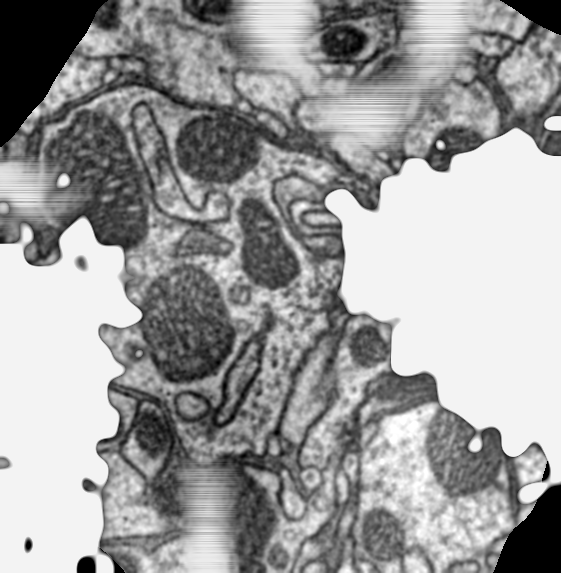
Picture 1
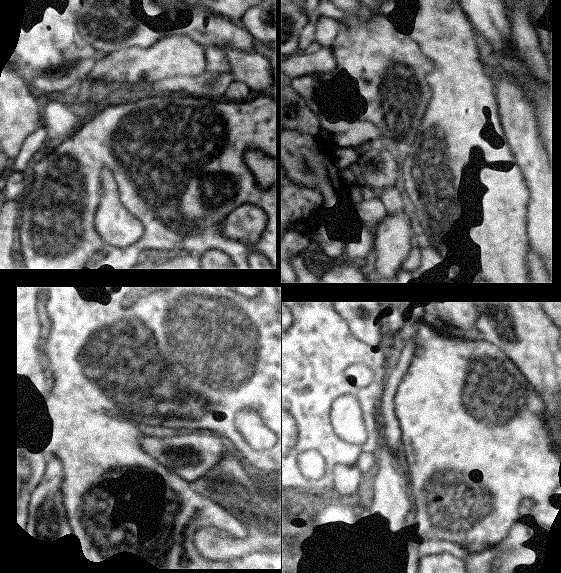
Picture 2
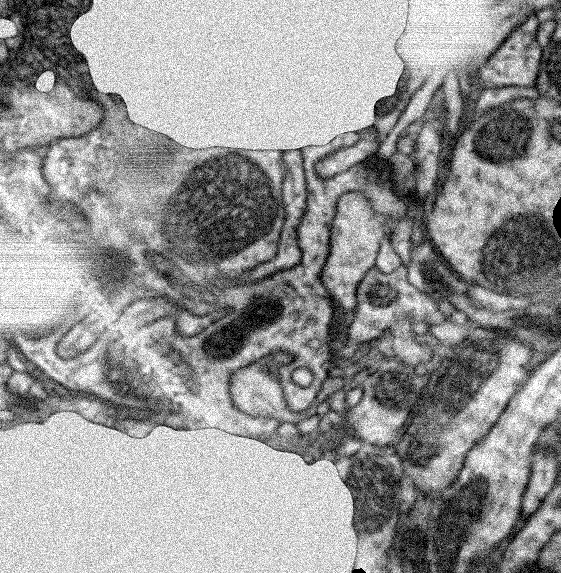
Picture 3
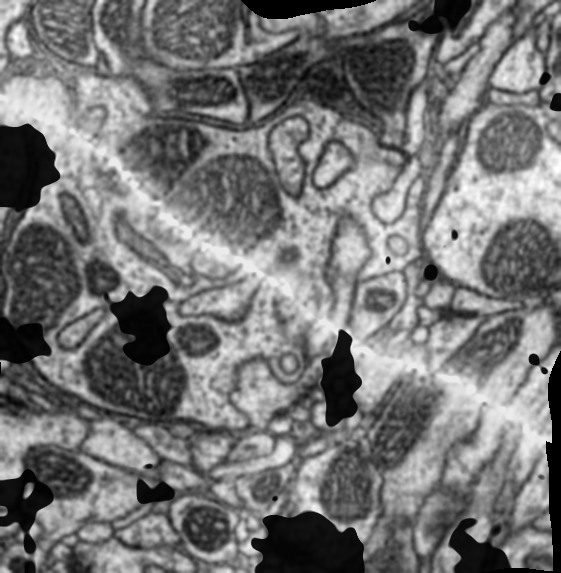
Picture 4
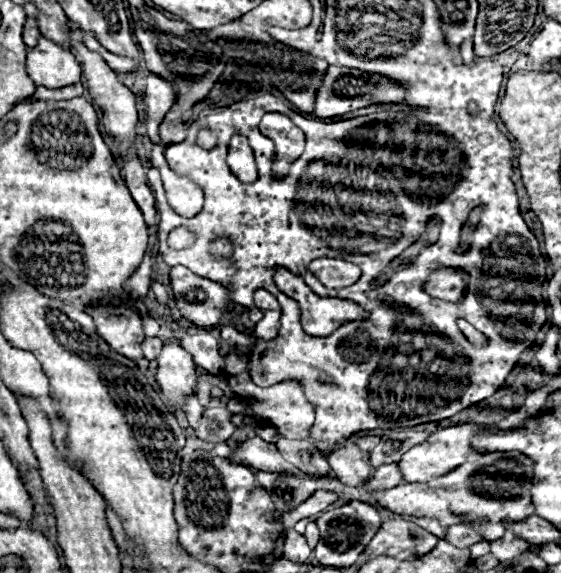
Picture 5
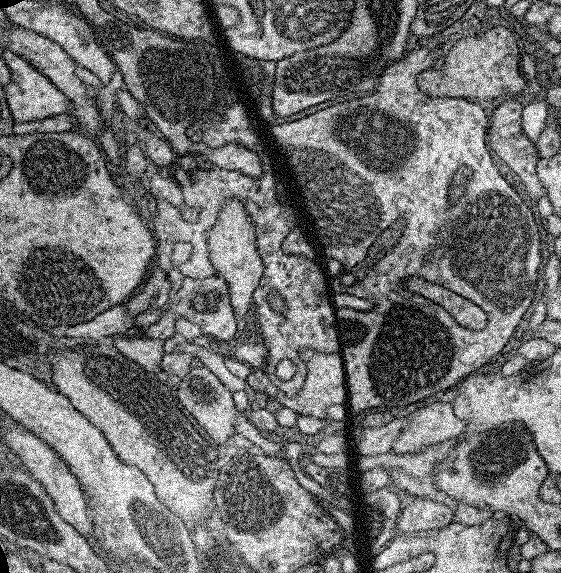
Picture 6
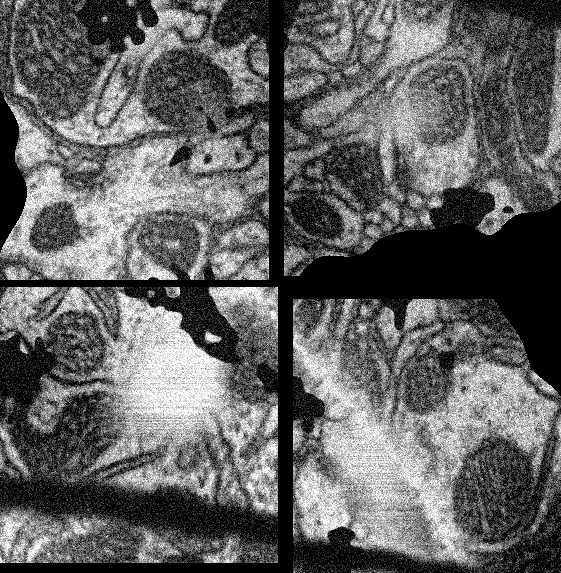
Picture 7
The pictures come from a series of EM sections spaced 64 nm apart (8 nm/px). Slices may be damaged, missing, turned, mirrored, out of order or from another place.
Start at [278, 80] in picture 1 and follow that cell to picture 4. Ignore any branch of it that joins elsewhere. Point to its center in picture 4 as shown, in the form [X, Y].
[113, 444]

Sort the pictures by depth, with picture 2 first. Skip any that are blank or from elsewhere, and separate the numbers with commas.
2, 5, 4, 6, 3, 7, 1

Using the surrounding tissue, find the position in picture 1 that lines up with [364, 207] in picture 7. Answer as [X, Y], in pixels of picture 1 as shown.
[395, 58]

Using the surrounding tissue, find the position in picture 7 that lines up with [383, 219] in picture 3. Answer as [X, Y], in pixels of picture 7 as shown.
[340, 493]

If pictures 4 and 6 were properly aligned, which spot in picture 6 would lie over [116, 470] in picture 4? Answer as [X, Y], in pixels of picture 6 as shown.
[445, 453]

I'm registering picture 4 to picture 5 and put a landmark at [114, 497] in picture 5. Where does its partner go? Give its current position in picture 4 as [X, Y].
[436, 491]

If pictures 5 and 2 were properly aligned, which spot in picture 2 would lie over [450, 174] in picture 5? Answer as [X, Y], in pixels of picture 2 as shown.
[103, 344]

